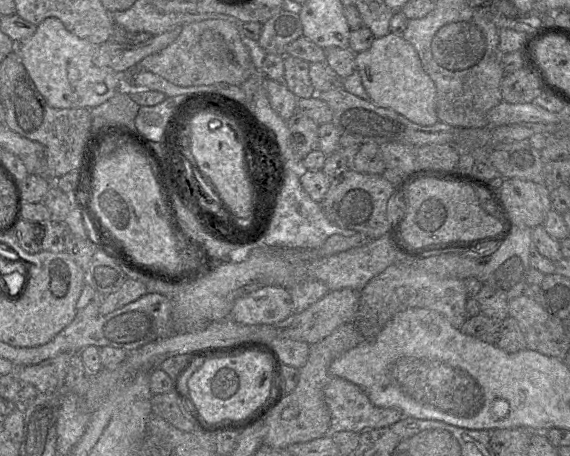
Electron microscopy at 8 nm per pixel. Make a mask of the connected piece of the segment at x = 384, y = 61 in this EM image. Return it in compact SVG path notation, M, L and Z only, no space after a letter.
M390 32L375 38L369 49L355 53L355 60L363 86L374 104L392 109L419 125L430 126L438 122L435 84L424 70L413 45L402 35Z

